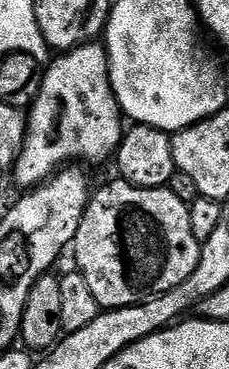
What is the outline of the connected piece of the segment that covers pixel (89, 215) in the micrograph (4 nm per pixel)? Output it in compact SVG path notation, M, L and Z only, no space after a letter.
M116 178L113 184L97 191L88 201L82 222L78 226L78 234L74 241L76 248L75 267L86 278L94 298L98 298L101 309L125 308L131 304L142 304L154 296L174 290L194 270L200 261L202 242L194 238L194 230L190 230L190 214L188 204L171 187L135 188L130 181Z

